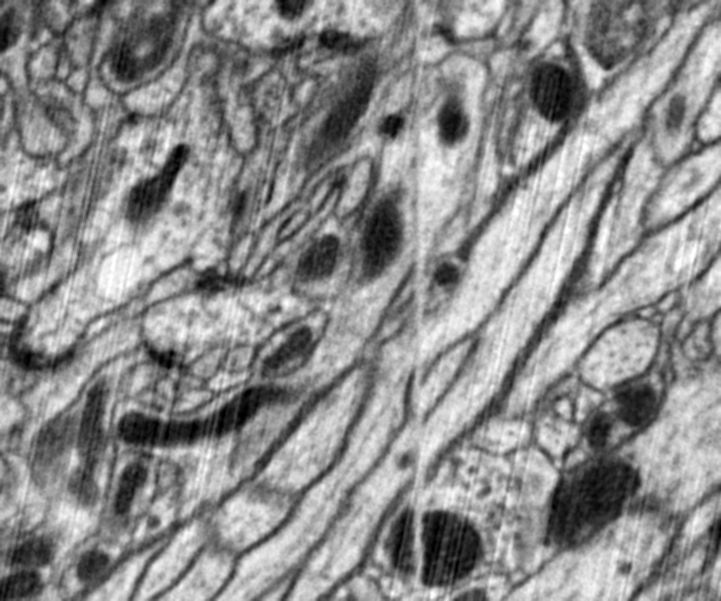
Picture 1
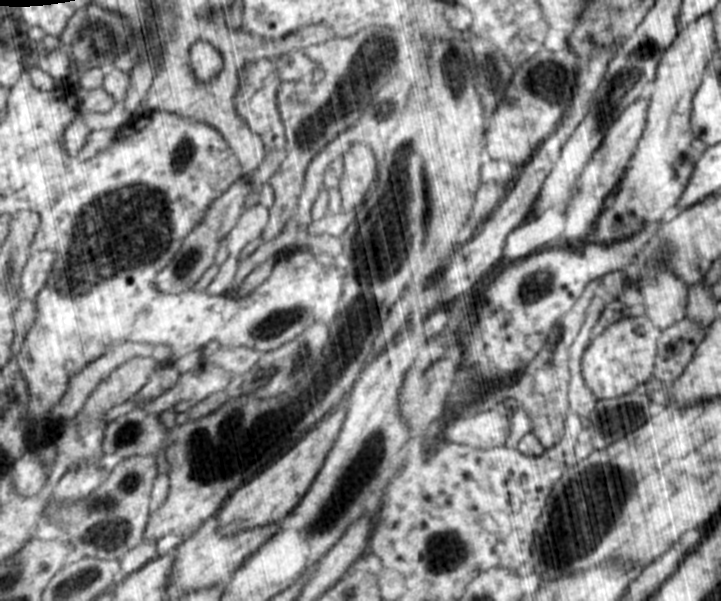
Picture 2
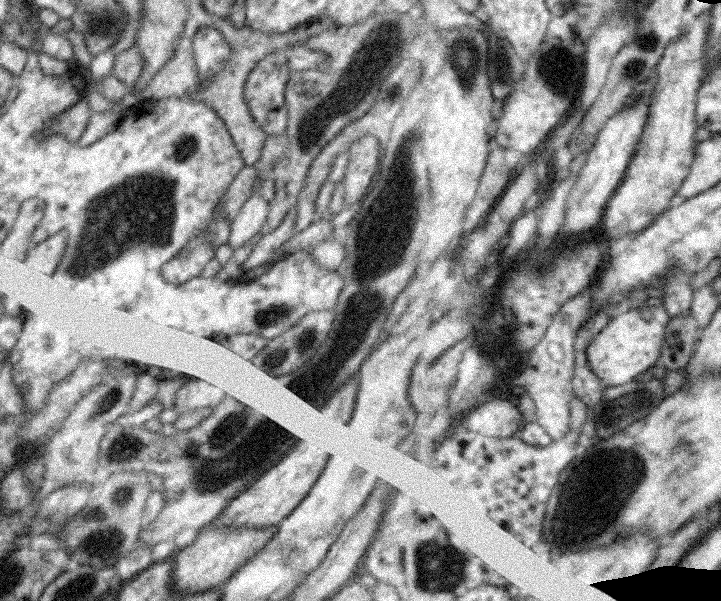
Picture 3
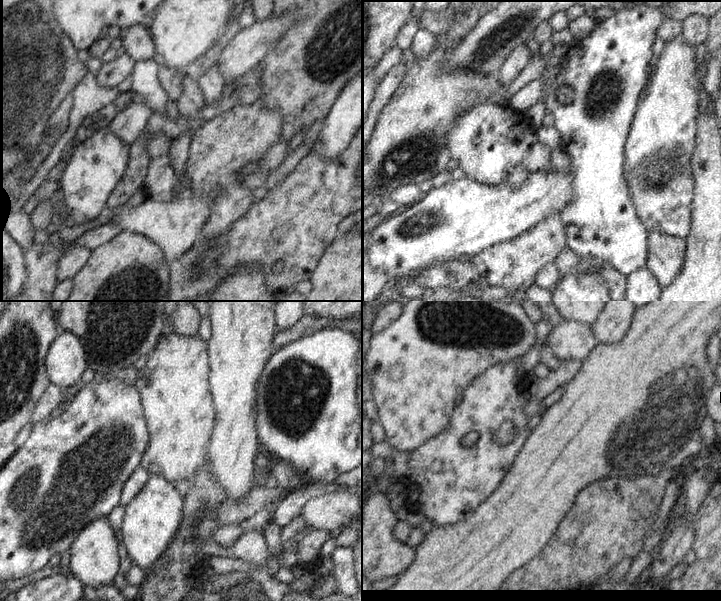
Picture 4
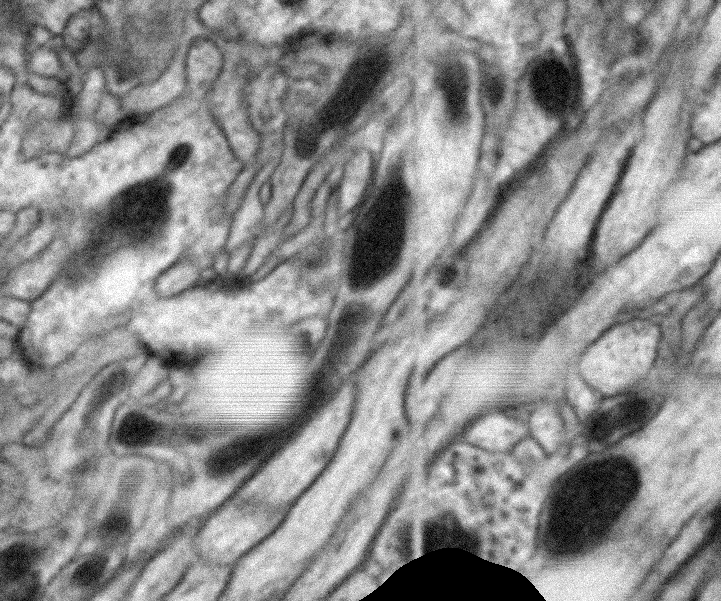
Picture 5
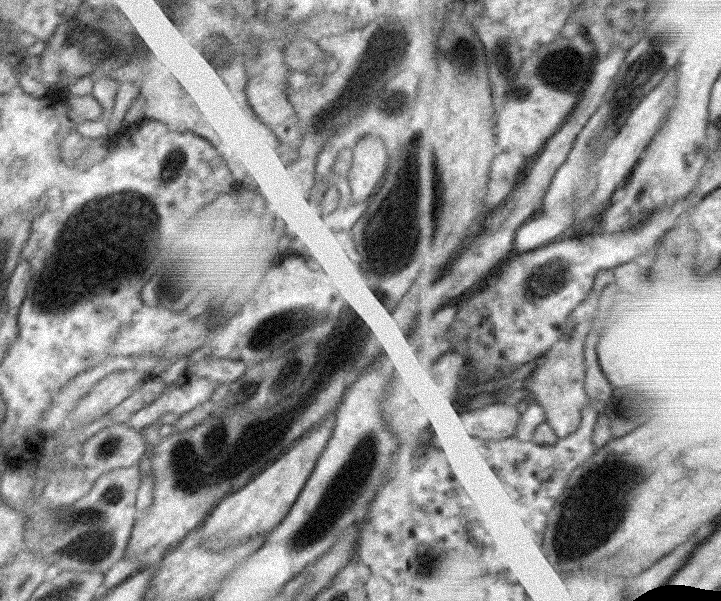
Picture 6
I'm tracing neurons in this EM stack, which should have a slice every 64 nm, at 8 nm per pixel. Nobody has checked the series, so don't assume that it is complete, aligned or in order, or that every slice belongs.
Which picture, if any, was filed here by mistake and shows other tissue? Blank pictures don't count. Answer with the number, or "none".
4

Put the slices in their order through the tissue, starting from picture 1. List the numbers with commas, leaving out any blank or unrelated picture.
1, 5, 3, 2, 6

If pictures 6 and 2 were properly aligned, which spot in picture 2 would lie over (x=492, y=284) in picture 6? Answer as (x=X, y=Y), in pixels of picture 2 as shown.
(x=484, y=290)

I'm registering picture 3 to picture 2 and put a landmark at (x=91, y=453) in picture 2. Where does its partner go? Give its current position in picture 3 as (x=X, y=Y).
(x=82, y=469)

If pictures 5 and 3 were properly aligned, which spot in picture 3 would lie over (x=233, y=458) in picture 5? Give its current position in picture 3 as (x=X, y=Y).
(x=226, y=471)

